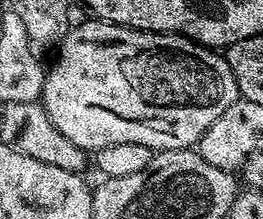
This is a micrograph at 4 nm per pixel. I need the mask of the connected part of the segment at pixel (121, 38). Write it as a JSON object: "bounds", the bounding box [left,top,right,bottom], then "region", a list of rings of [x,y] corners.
{"bounds":[42,21,241,153],"region":[[[91,21],[92,23],[78,22],[68,31],[65,39],[60,43],[55,52],[52,67],[47,68],[44,76],[44,94],[42,102],[46,113],[50,117],[52,124],[69,141],[74,141],[74,145],[81,147],[86,153],[101,151],[106,145],[118,145],[119,143],[137,143],[152,148],[153,152],[158,151],[183,151],[192,149],[199,144],[202,133],[234,105],[234,101],[241,98],[238,85],[234,81],[234,73],[230,69],[227,58],[219,50],[211,47],[203,47],[193,39],[189,39],[175,33],[165,33],[163,31],[137,31],[134,27],[119,27],[116,23],[105,23],[103,21]]]}

